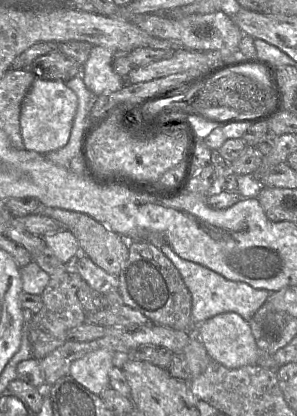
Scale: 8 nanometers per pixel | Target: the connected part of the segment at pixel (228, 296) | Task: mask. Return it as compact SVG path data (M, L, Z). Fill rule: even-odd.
M167 243L157 245L162 253L179 271L192 297L192 326L198 326L206 320L222 313L234 312L250 322L258 309L268 300L270 293L265 289L255 289L244 282L232 281L220 274L191 261L181 258Z

